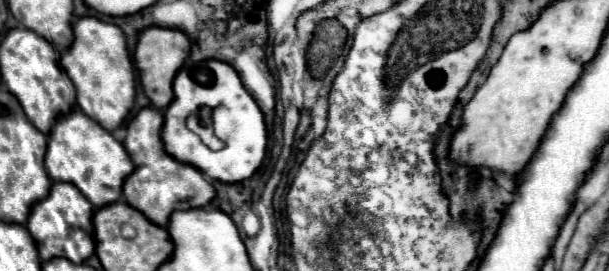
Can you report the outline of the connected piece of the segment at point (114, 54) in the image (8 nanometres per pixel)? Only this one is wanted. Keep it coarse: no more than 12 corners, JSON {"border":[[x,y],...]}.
{"border":[[73,26],[61,66],[77,106],[113,132],[135,104],[119,26]]}

